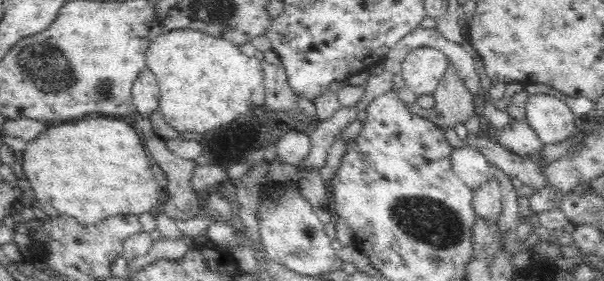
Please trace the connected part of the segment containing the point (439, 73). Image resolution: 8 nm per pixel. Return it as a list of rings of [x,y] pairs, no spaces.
[[[433,47],[412,51],[401,66],[405,85],[419,95],[433,95],[450,67],[450,59]]]

